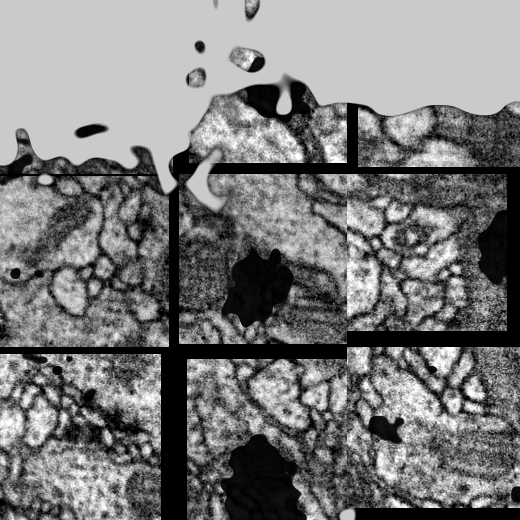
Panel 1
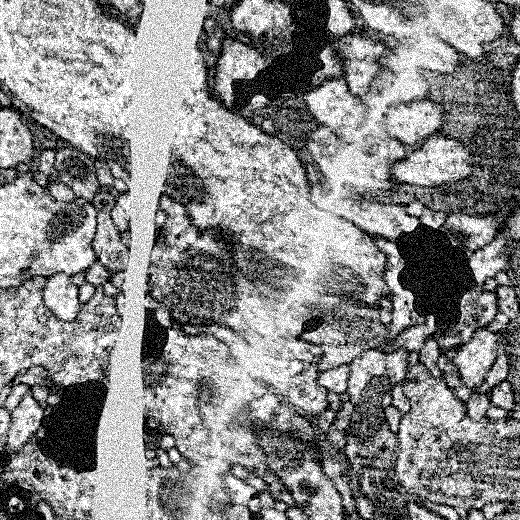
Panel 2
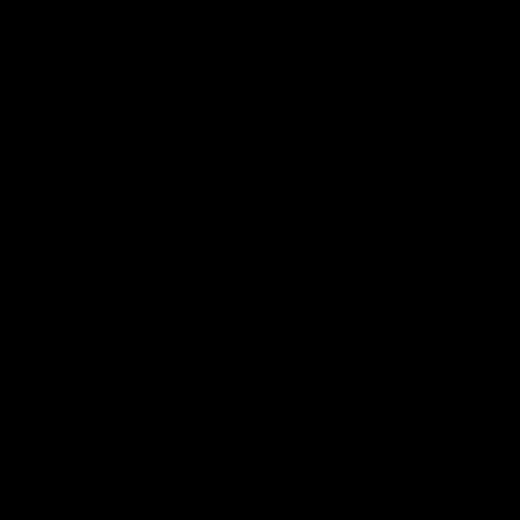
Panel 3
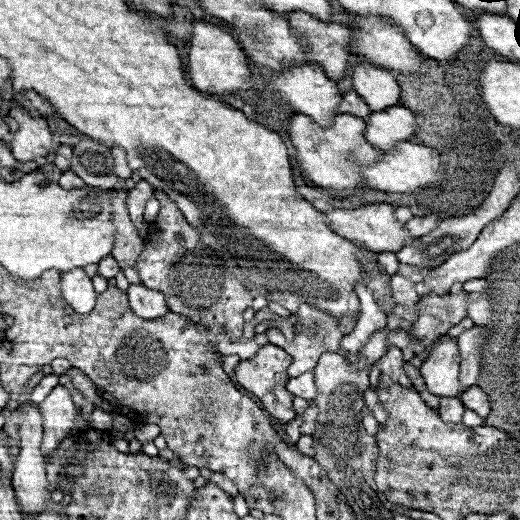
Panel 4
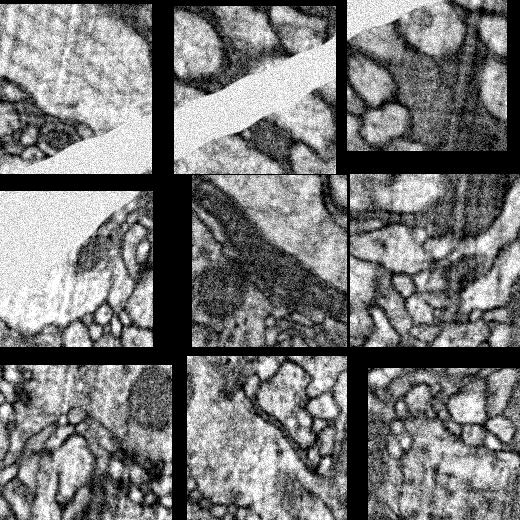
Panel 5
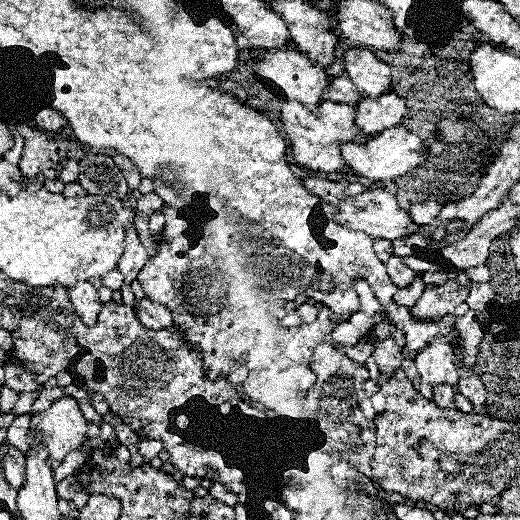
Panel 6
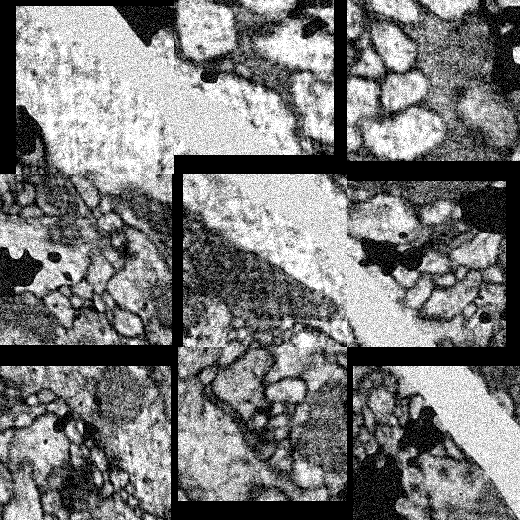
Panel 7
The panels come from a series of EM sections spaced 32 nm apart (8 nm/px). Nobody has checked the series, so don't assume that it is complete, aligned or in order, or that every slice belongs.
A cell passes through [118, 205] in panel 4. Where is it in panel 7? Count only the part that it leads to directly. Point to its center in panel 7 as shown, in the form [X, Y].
[102, 270]

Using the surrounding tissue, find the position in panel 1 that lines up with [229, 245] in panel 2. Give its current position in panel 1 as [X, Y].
[223, 231]

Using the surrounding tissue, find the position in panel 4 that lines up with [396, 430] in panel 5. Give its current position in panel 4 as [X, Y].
[372, 402]

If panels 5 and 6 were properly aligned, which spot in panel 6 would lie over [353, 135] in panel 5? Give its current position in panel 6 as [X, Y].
[350, 123]

